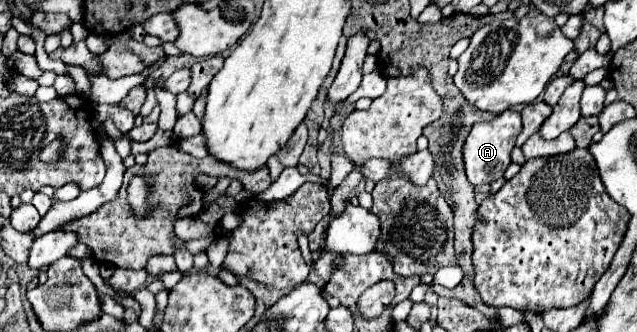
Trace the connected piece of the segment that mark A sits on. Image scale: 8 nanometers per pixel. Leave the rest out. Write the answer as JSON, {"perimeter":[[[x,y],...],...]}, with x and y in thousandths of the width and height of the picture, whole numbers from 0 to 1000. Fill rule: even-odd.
{"perimeter":[[[797,328],[791,340],[785,340],[782,352],[776,352],[772,364],[757,364],[747,370],[732,425],[728,425],[728,515],[735,545],[747,563],[747,557],[760,557],[760,551],[772,551],[779,539],[785,539],[794,515],[794,503],[801,497],[801,455],[810,431],[810,413],[819,395],[819,364],[816,364],[816,340],[807,328]]]}

